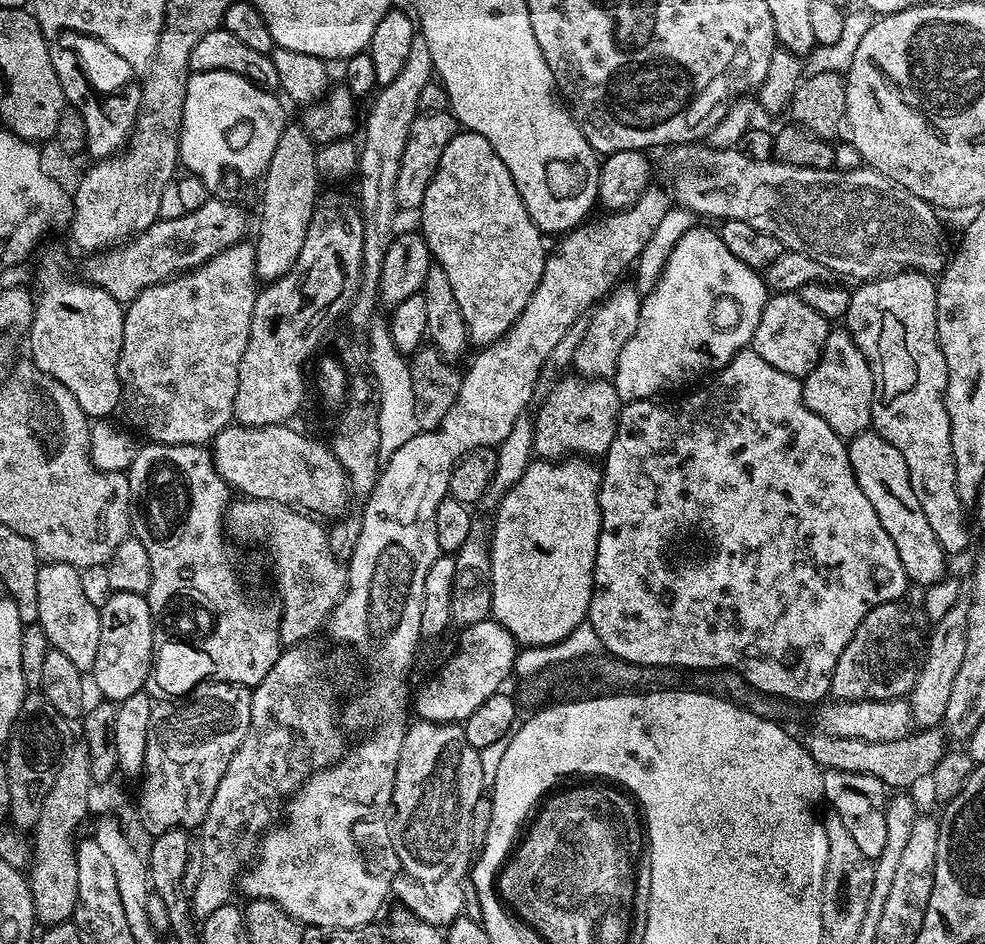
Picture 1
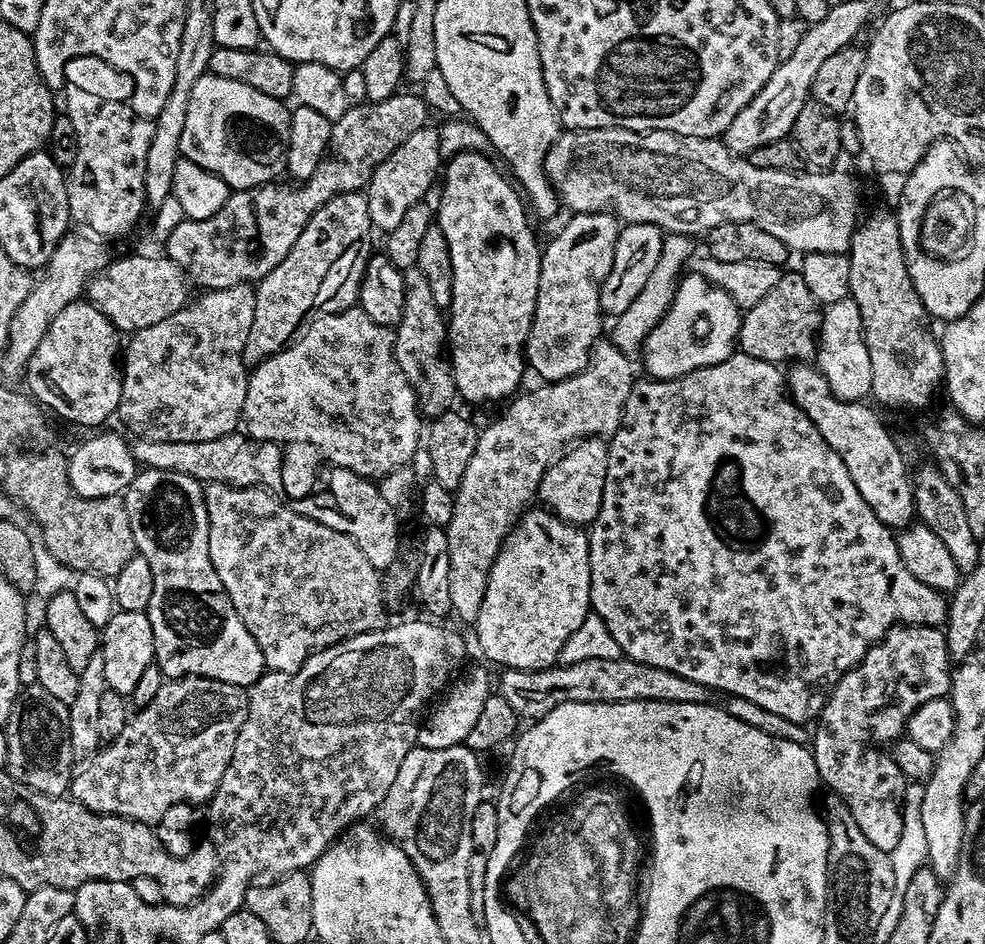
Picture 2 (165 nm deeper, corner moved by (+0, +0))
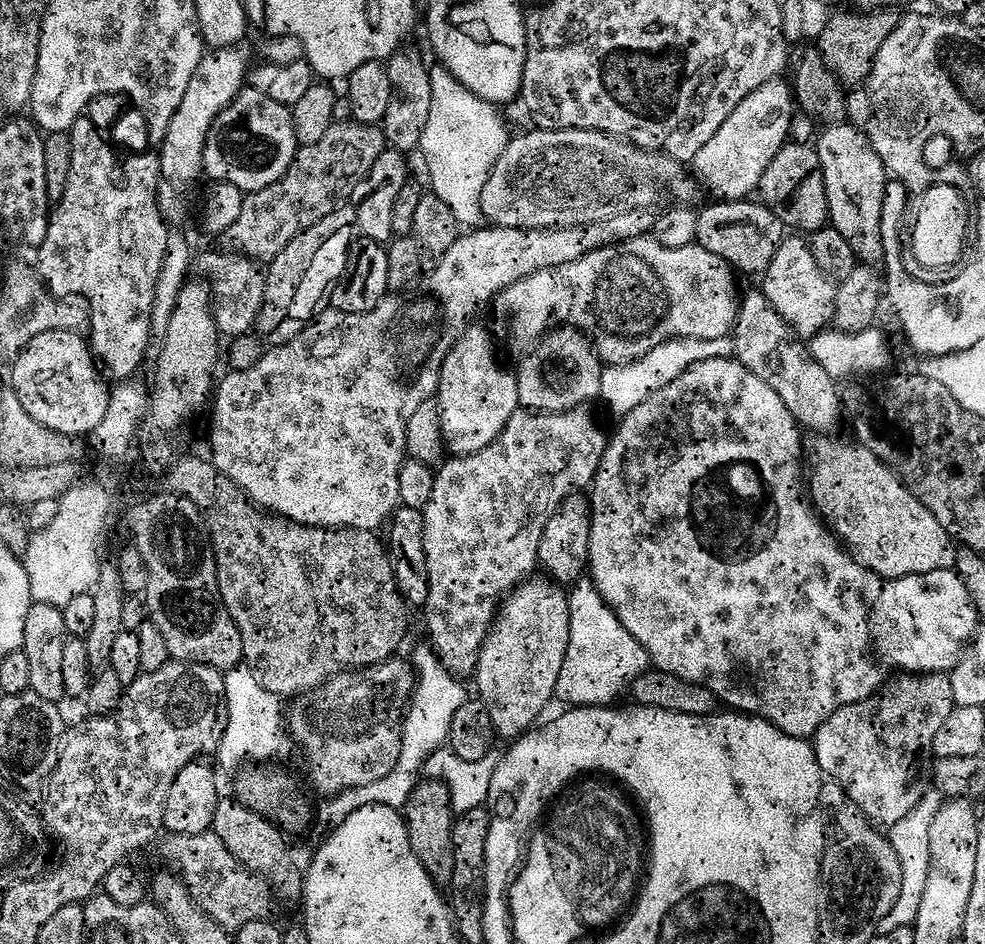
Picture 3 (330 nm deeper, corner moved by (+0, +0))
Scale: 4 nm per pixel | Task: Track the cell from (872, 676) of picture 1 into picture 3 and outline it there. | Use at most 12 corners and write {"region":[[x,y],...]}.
{"region":[[830,715],[812,736],[821,773],[869,823],[890,828],[906,790],[912,728]]}

